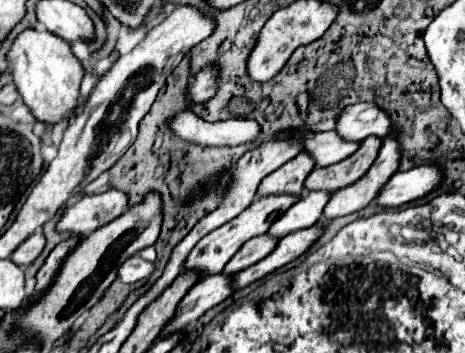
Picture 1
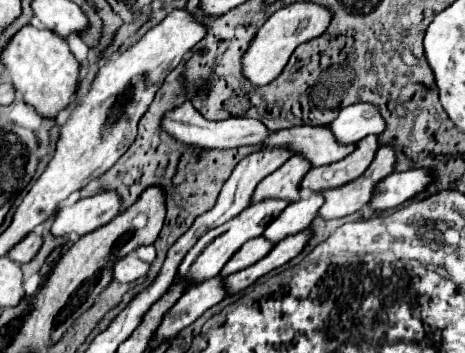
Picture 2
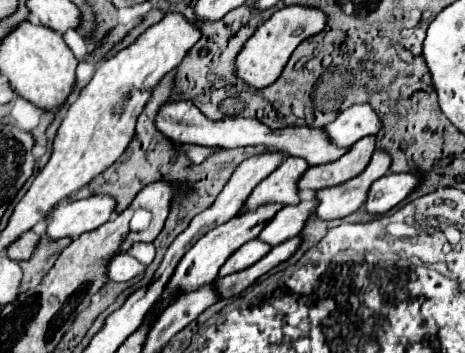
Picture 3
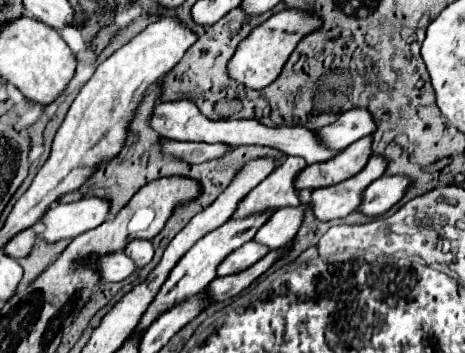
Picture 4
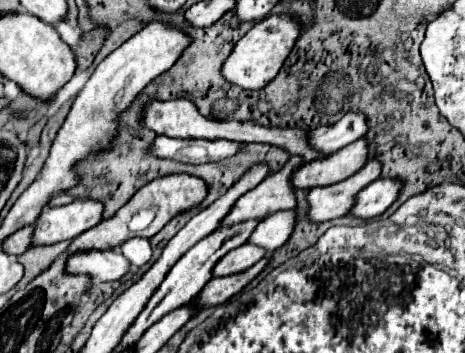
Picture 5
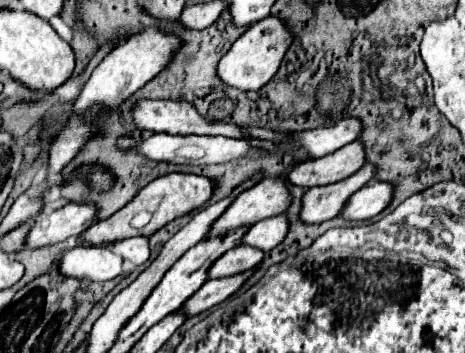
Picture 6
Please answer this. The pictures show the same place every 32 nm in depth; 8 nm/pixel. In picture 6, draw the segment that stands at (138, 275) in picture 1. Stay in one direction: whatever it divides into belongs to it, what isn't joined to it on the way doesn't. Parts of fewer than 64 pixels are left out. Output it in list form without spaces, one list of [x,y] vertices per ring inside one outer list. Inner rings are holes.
[[[76,246],[62,252],[60,272],[64,276],[80,278],[86,282],[114,280],[124,272],[122,256],[110,252],[108,248]]]

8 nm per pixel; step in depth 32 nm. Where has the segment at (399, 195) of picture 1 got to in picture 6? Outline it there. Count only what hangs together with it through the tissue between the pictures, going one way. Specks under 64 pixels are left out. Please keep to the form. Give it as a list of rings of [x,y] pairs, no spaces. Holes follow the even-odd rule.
[[[374,180],[370,186],[360,188],[356,196],[352,196],[348,208],[344,208],[342,218],[346,220],[368,220],[380,214],[392,202],[394,186],[390,182]]]

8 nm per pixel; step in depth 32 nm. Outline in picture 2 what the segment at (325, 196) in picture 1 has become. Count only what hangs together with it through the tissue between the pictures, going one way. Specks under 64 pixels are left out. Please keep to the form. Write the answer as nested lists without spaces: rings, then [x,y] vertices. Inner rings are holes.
[[[322,192],[312,194],[308,200],[298,200],[292,202],[266,230],[264,230],[264,238],[280,242],[282,238],[286,238],[288,234],[296,234],[300,230],[310,228],[310,224],[314,222],[314,218],[318,218],[318,210],[324,204],[324,196]]]

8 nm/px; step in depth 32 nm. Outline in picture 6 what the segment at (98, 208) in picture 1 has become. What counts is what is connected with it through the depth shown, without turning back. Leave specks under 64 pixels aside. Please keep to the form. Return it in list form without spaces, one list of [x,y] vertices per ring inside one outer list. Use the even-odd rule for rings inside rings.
[[[70,202],[52,214],[40,212],[28,234],[26,248],[40,248],[48,244],[64,242],[70,236],[80,236],[86,228],[90,228],[98,218],[98,206]]]

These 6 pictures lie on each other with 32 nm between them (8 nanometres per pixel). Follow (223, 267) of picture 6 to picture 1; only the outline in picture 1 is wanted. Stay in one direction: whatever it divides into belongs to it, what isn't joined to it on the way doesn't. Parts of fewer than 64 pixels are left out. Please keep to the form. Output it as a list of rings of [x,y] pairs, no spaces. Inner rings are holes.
[[[262,234],[262,236],[256,236],[252,240],[248,240],[240,248],[240,252],[236,252],[236,256],[232,256],[232,260],[226,264],[224,272],[236,274],[236,272],[240,272],[240,270],[256,264],[258,260],[266,258],[276,248],[276,244],[278,244],[278,238],[274,238],[270,234]]]

